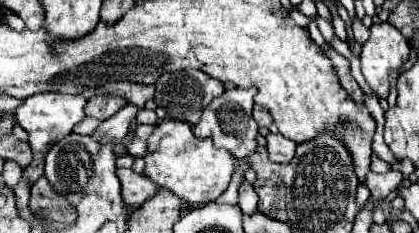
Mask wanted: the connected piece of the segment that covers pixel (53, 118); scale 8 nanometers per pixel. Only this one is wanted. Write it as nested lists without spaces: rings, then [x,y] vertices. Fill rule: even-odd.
[[[38,93],[32,97],[26,97],[22,105],[16,109],[16,119],[22,125],[22,129],[28,133],[28,143],[32,147],[32,163],[24,169],[24,175],[28,177],[30,183],[34,183],[38,177],[44,173],[44,155],[48,153],[48,145],[58,143],[62,137],[70,135],[76,123],[80,123],[86,113],[84,113],[86,99],[82,95],[60,95],[60,93]]]

